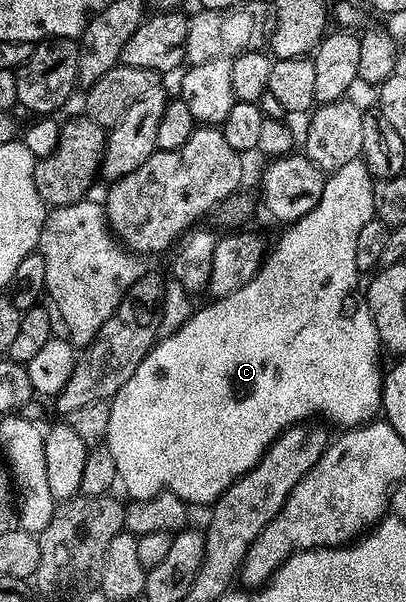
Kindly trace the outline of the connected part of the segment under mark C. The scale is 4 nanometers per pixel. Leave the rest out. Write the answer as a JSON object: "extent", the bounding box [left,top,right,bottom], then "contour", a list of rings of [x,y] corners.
{"extent":[107,159,383,506],"contour":[[[358,159],[347,163],[347,167],[339,167],[334,173],[328,174],[323,187],[323,195],[315,207],[303,219],[292,222],[289,229],[277,241],[277,246],[268,250],[267,256],[261,262],[256,277],[251,279],[239,291],[229,293],[225,297],[210,300],[205,305],[193,311],[190,317],[177,331],[169,336],[162,336],[154,345],[153,350],[145,356],[143,363],[135,367],[135,375],[123,383],[123,387],[111,399],[111,423],[107,444],[111,451],[111,459],[115,459],[117,480],[120,488],[125,488],[132,500],[151,499],[160,493],[173,493],[190,506],[212,506],[239,478],[251,467],[259,463],[261,456],[281,432],[288,429],[291,423],[305,423],[318,413],[326,422],[334,421],[337,427],[360,427],[366,421],[374,420],[381,407],[381,383],[383,380],[383,365],[377,362],[377,356],[383,353],[379,335],[375,331],[375,323],[369,314],[368,305],[362,303],[353,294],[359,274],[355,267],[355,239],[359,239],[359,231],[363,231],[363,223],[374,220],[373,215],[373,183],[365,169],[364,161]]]}

